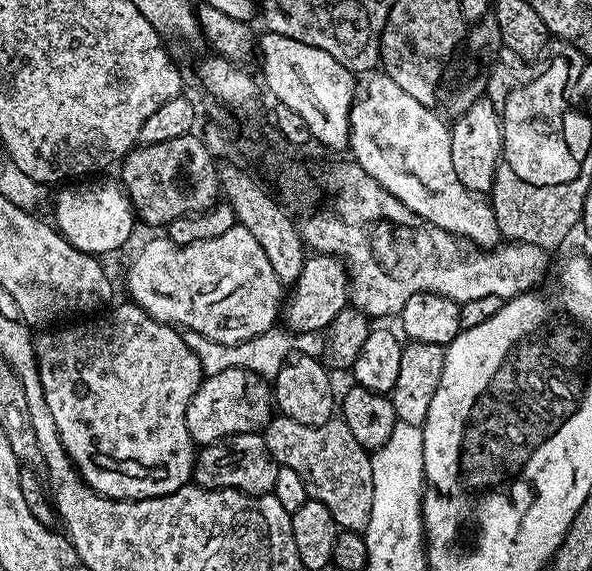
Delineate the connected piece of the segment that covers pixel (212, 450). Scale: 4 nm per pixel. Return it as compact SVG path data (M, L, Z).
M261 432L232 434L197 450L192 481L204 489L239 489L242 493L270 495L273 494L279 468Z

